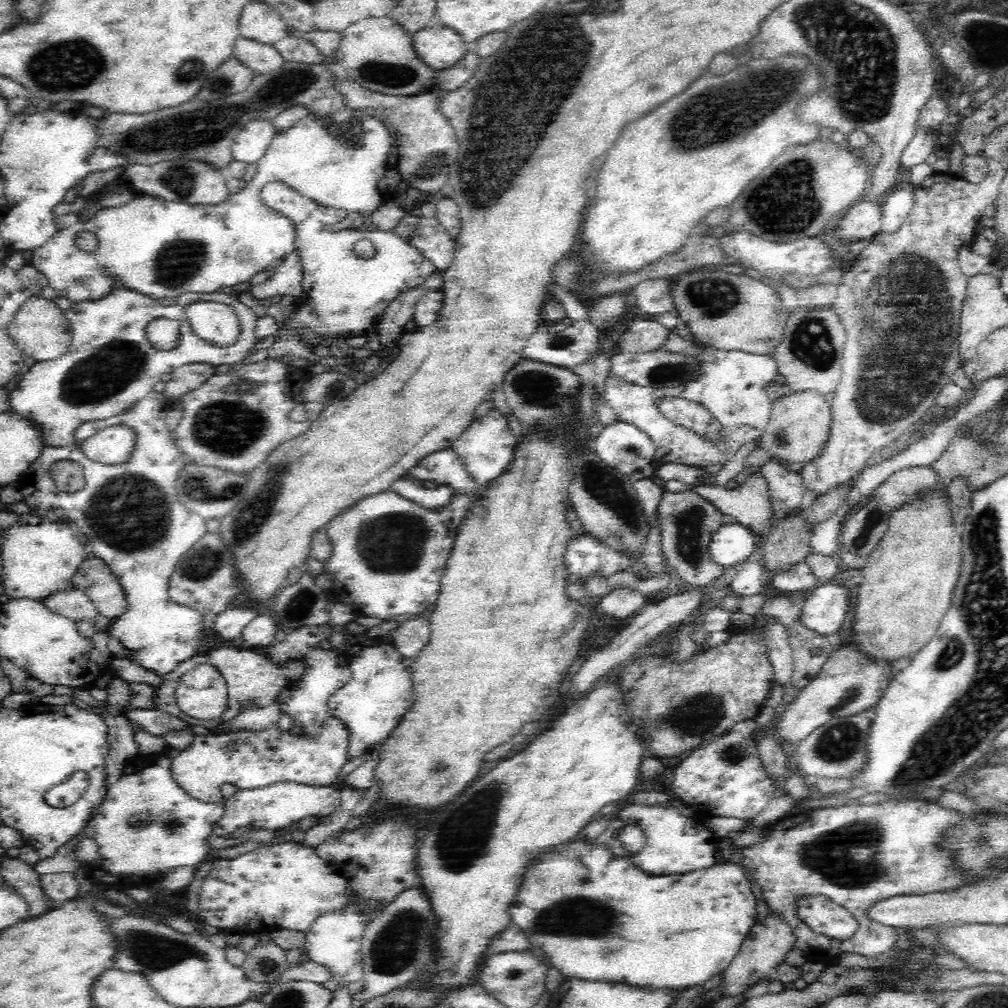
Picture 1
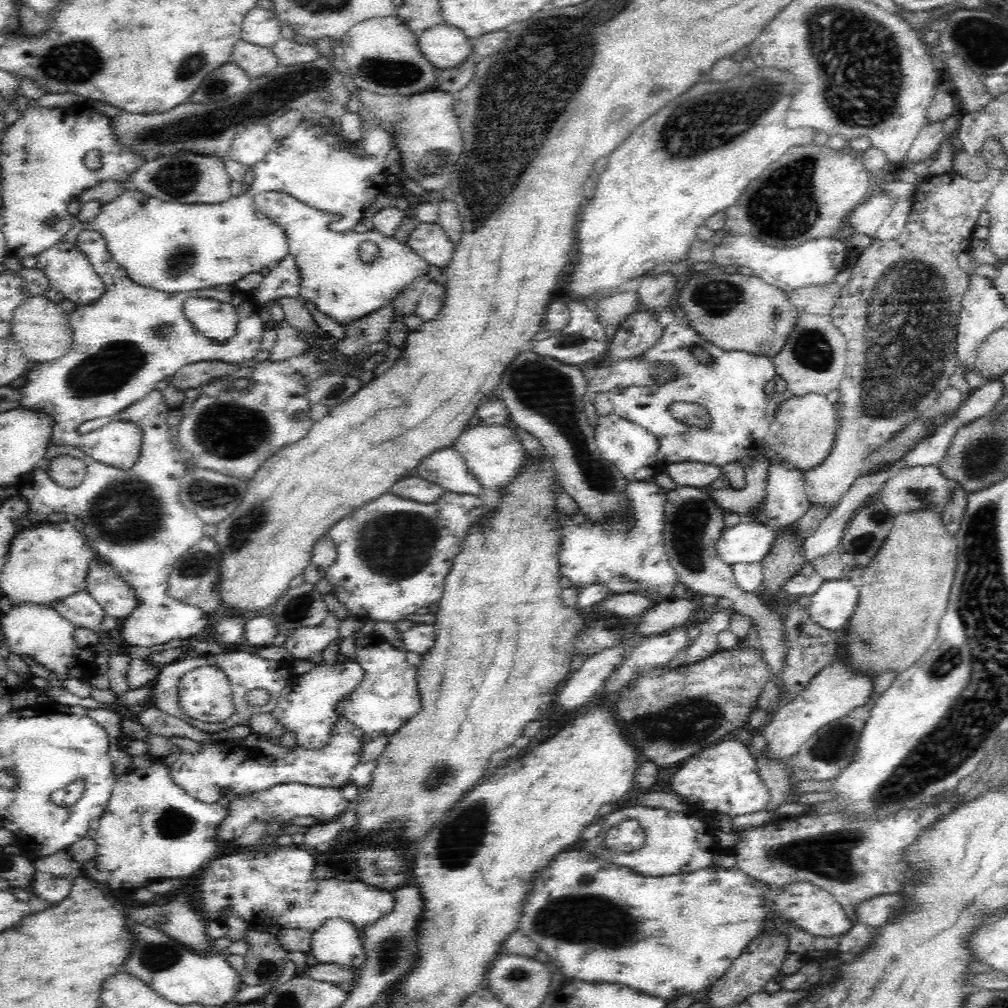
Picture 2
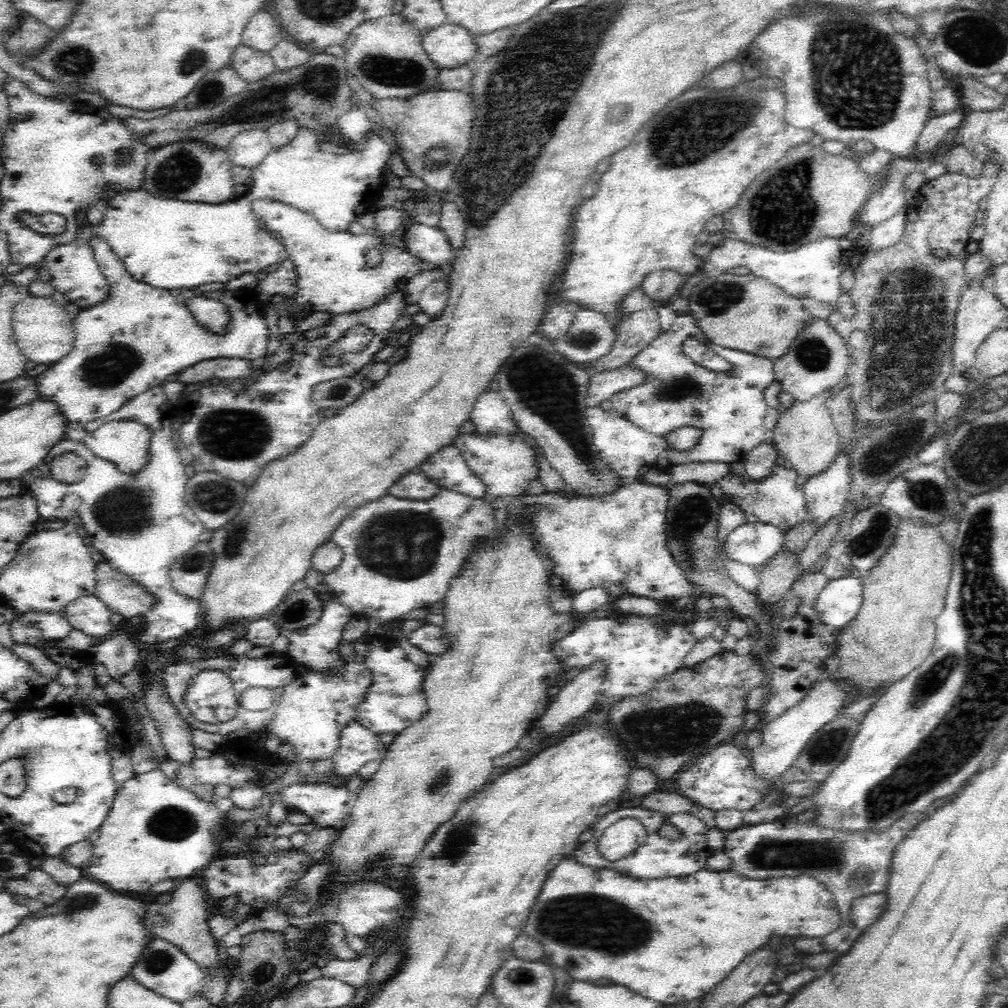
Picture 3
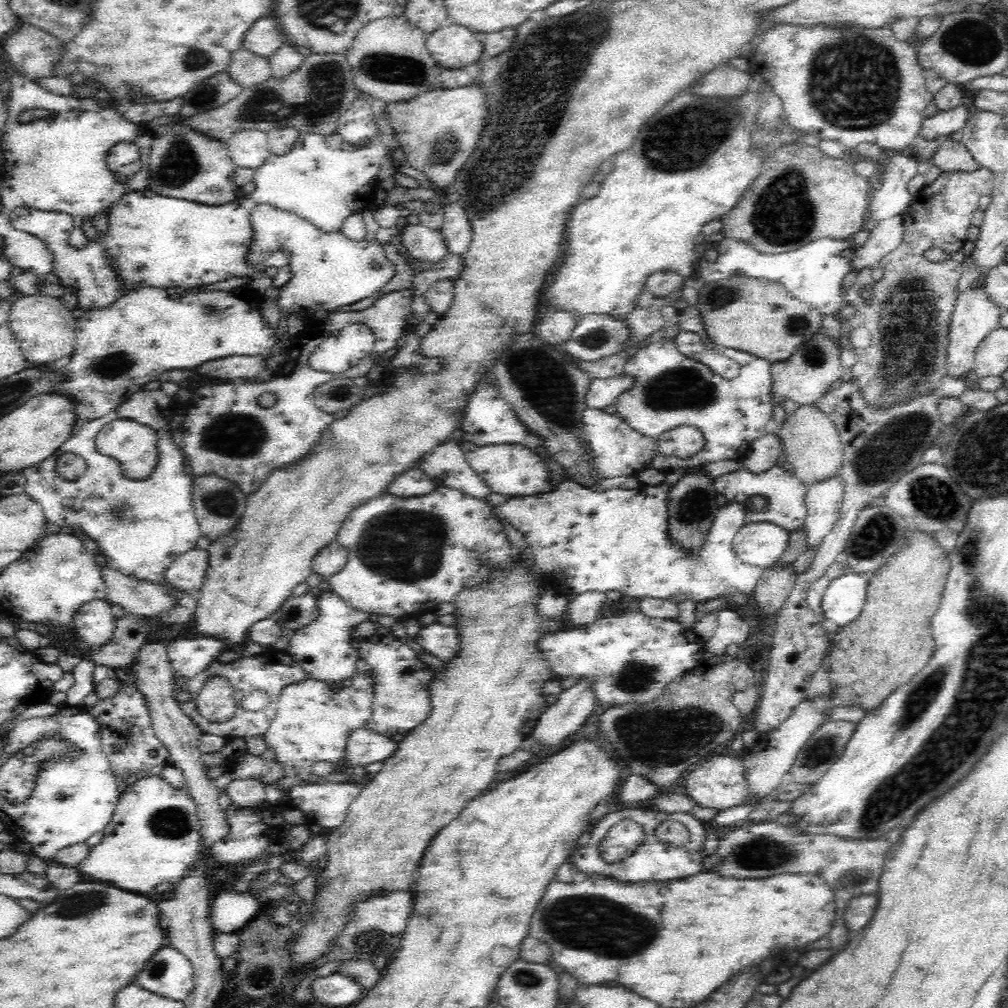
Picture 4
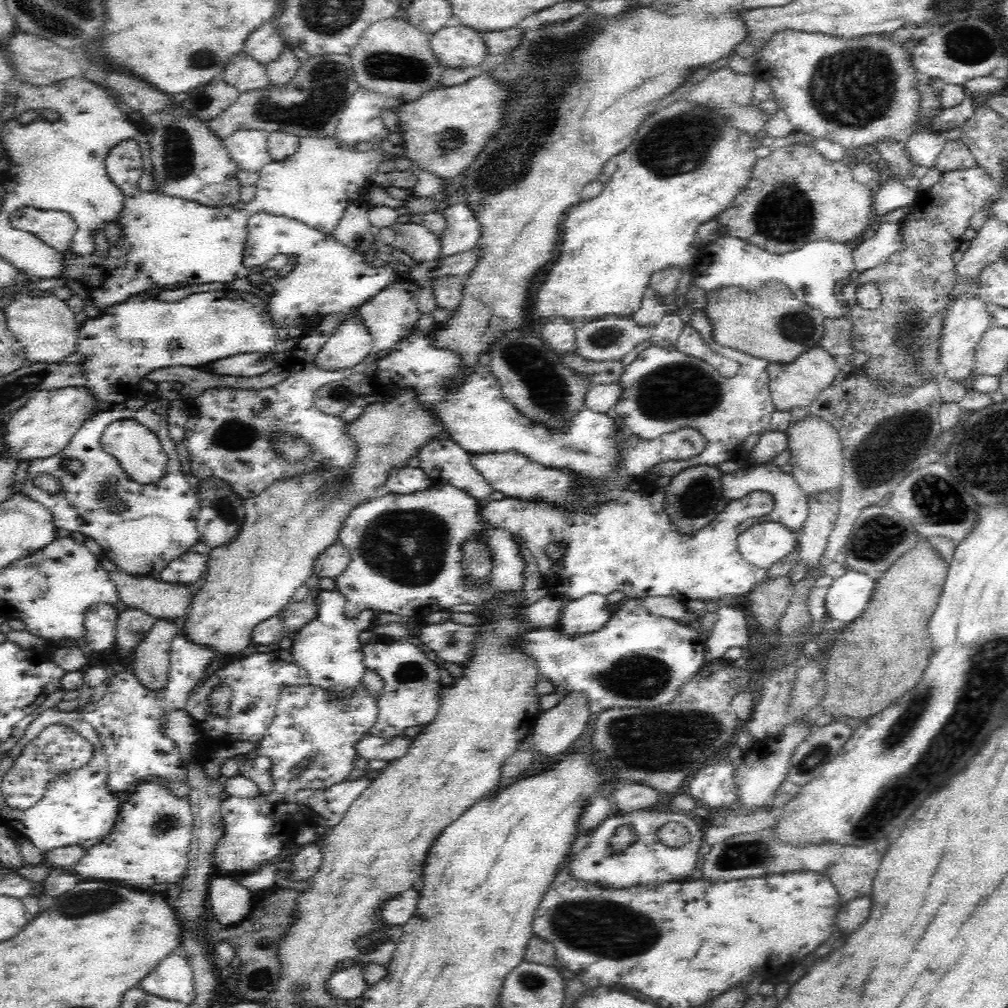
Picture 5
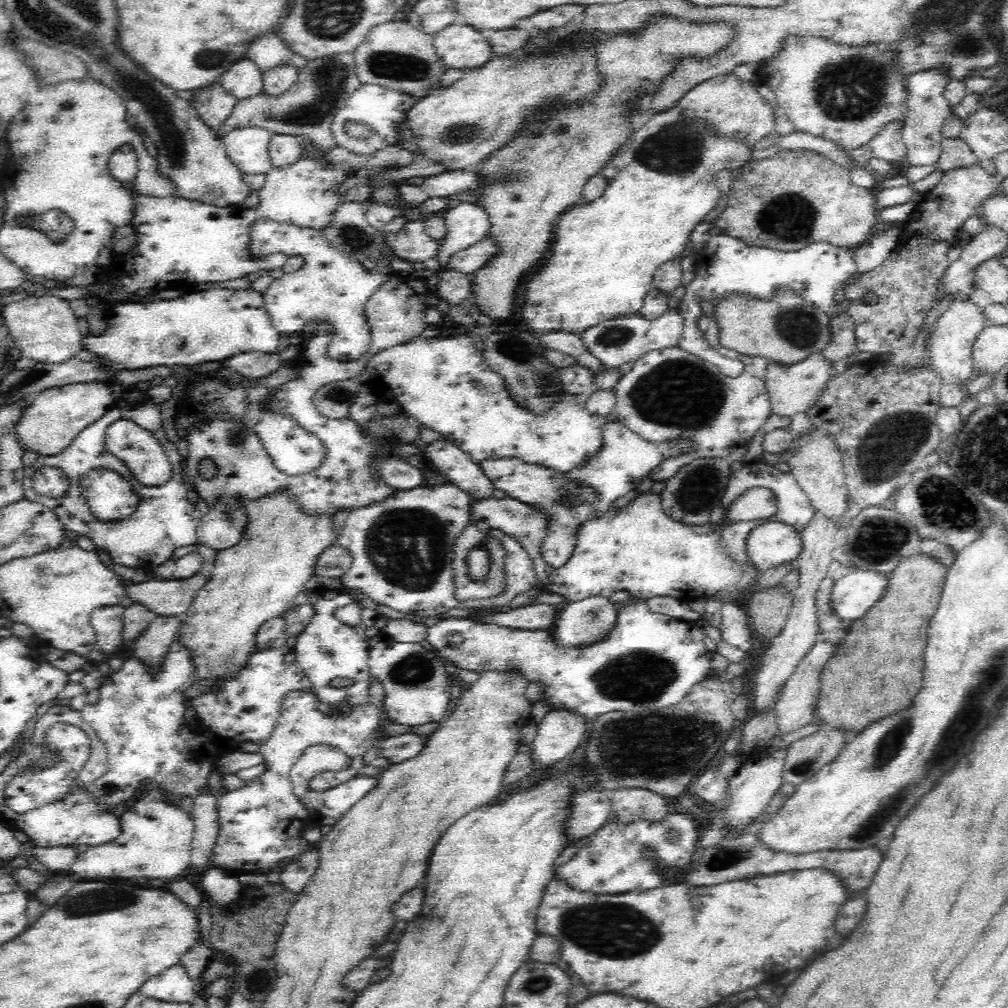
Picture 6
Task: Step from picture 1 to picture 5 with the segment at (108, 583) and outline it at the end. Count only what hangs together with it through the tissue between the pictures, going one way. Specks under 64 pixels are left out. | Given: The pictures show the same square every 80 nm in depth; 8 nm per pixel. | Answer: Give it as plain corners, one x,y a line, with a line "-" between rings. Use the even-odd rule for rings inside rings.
116,570
109,572
109,576
119,601
124,602
127,609
140,610
157,619
173,620
185,616
192,604
192,587
151,577
134,577

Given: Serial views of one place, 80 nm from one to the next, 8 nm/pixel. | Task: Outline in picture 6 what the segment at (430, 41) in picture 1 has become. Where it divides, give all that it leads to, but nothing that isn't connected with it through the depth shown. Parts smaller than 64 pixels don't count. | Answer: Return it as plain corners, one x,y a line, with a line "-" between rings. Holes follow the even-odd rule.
460,21
440,29
433,38
433,47
445,69
478,69
493,54
487,33
462,26

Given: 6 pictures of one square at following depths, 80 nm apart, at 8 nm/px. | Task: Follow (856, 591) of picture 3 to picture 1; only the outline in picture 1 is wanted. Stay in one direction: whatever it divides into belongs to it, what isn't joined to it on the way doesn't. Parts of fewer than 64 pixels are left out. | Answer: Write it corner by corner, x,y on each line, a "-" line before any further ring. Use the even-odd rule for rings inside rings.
824,581
808,591
800,623
817,635
834,640
850,608
850,589

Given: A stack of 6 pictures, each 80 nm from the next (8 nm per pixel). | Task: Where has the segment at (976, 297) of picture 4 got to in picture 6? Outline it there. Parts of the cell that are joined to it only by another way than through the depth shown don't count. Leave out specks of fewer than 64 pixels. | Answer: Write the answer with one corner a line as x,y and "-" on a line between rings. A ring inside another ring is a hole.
966,296
956,298
934,323
933,340
926,352
932,370
938,374
941,381
950,384
962,384
976,373
972,350
980,332
992,321
984,315
984,308
971,302

